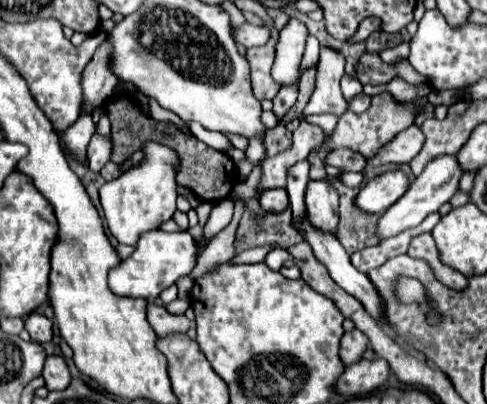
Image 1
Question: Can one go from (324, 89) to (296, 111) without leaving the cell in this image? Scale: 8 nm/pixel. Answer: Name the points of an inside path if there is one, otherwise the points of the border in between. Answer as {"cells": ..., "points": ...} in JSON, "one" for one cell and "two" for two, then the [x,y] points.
{"cells":"two","points":[[302,118],[303,111],[306,105],[308,104],[309,100],[311,99],[311,96],[315,89],[317,75],[316,67]]}

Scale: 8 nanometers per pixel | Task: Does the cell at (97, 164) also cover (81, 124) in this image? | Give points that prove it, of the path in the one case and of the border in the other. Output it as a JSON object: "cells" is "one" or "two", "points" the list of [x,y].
{"cells":"two","points":[[88,167],[89,161],[87,156],[87,148],[94,132]]}

